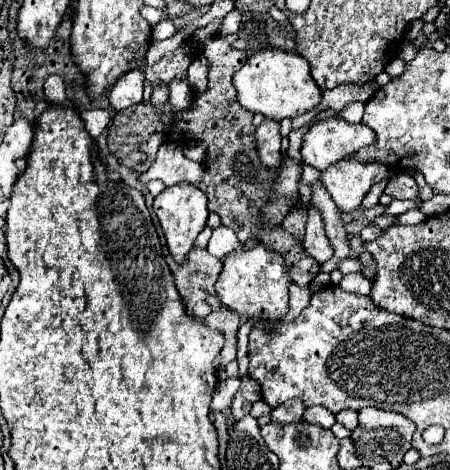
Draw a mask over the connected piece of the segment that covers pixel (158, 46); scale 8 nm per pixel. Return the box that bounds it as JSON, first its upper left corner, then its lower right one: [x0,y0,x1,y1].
[145,33,183,67]

